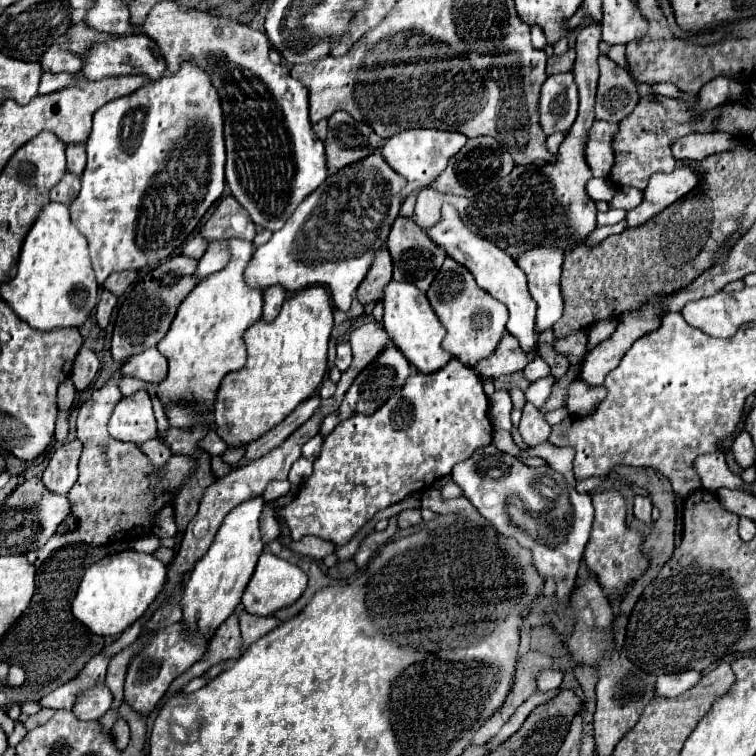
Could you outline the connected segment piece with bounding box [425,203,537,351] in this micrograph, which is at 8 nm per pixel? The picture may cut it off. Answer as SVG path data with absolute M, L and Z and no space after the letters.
M449 203L443 205L441 209L441 219L437 225L425 229L425 233L431 237L431 241L441 247L449 257L453 257L457 263L467 267L477 285L485 289L489 295L493 295L497 301L501 301L509 309L509 321L507 321L507 331L519 339L521 349L529 351L535 347L535 301L529 295L527 289L527 277L525 273L517 267L517 263L501 249L493 247L493 243L477 237L471 229L467 229L457 213L457 209Z

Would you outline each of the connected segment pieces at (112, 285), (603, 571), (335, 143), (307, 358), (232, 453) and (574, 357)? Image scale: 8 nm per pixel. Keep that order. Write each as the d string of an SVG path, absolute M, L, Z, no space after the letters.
M121 271L121 273L111 273L109 277L107 277L107 281L103 283L103 289L107 289L107 291L111 291L113 295L123 295L123 291L135 281L135 271Z
M607 491L601 495L593 495L595 501L595 523L591 531L591 539L585 547L585 561L591 571L597 573L599 583L607 595L621 593L631 579L637 579L647 567L649 561L641 553L643 539L635 529L627 529L625 525L625 501L617 491Z
M347 111L329 117L329 133L325 139L329 175L337 169L361 161L381 149L381 137L365 123L355 121Z
M307 287L295 295L291 295L277 319L269 325L265 321L257 321L251 325L245 335L247 347L247 363L241 371L229 373L221 379L221 387L215 401L215 431L227 443L227 447L245 447L257 441L261 435L277 427L301 401L315 393L327 373L327 341L333 329L333 305L323 287Z
M227 449L225 453L223 453L223 461L227 463L227 465L231 465L233 469L239 465L239 461L245 457L245 449Z
M577 331L561 341L555 341L553 349L555 349L555 353L567 357L571 365L581 365L585 359L585 353L587 353L587 333Z

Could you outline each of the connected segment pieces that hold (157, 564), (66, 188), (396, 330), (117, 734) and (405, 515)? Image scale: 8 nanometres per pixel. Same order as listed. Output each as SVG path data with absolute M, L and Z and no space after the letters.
M127 549L117 555L103 557L85 571L77 595L73 599L73 615L95 635L121 635L129 625L133 625L147 613L151 603L163 591L165 581L167 567L153 555Z
M65 173L65 177L53 187L51 201L63 203L63 205L71 205L73 197L77 197L77 193L79 193L79 187L81 187L79 177L73 177L71 173Z
M391 281L383 291L383 303L385 303L385 315L383 315L385 323L383 323L383 327L391 333L399 351L421 373L433 373L433 371L445 367L445 363L449 363L453 359L445 349L441 349L441 339L445 337L445 329L441 327L437 315L433 313L425 293L421 293L415 285Z
M117 719L111 733L113 733L113 741L115 741L117 749L125 749L129 743L129 725L123 719Z
M417 509L415 511L401 511L397 515L397 527L399 525L417 525L417 523L421 523L421 515Z

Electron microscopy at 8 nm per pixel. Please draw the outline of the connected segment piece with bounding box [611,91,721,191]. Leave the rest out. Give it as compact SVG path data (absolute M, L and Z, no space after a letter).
M683 93L677 99L671 97L643 97L635 111L619 123L617 133L613 135L613 153L615 165L611 169L611 181L621 187L635 187L643 191L649 183L649 177L657 171L671 173L675 169L675 161L671 157L671 145L689 135L689 133L713 133L715 121L721 115L721 109L701 111L695 115L693 107L697 103L697 93Z

